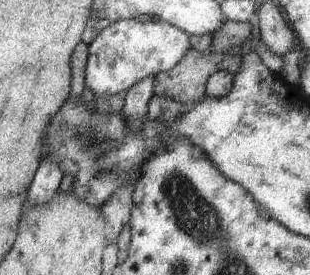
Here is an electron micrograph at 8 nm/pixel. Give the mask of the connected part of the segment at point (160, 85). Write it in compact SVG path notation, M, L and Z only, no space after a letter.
M191 48L187 55L176 65L170 72L163 72L155 76L154 79L154 93L161 97L171 98L178 101L186 108L190 108L195 104L199 104L203 101L207 92L208 79L217 72L228 71L235 75L240 72L242 66L242 53L239 55L229 55L225 53L204 53Z

